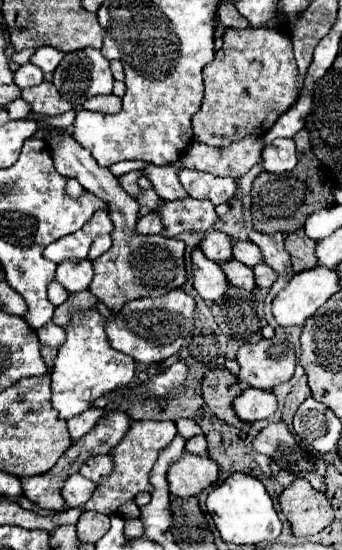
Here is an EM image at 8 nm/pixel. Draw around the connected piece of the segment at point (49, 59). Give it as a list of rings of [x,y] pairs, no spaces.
[[[41,47],[31,57],[31,63],[37,65],[43,73],[51,73],[51,71],[55,71],[55,67],[59,65],[61,59],[63,59],[63,53],[59,49],[55,49],[55,47]]]

